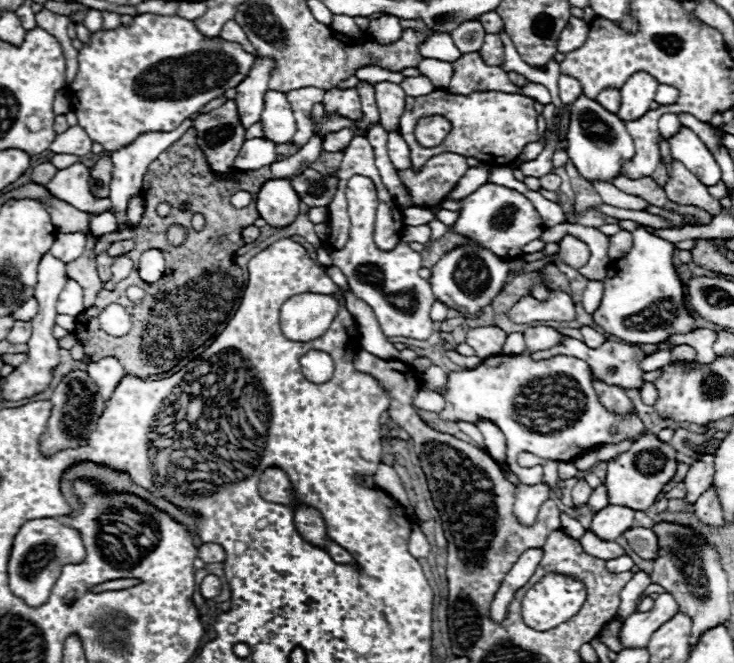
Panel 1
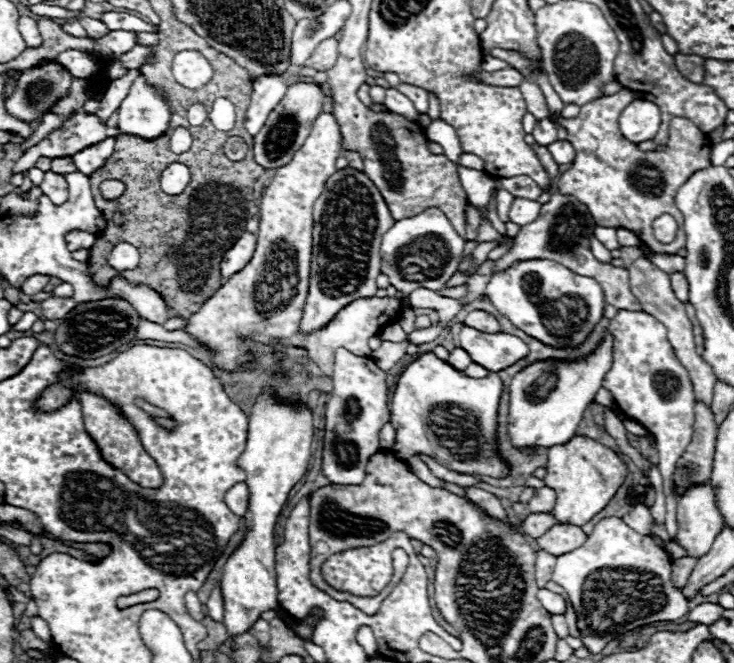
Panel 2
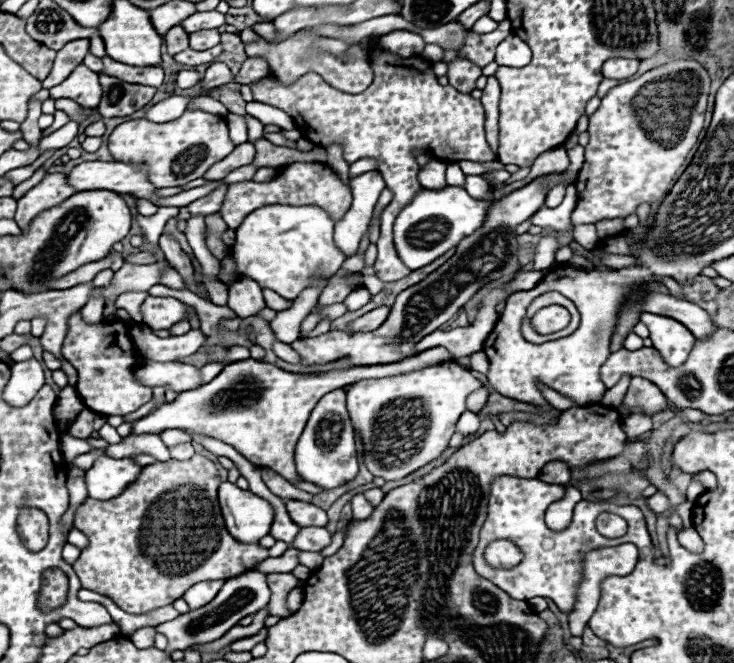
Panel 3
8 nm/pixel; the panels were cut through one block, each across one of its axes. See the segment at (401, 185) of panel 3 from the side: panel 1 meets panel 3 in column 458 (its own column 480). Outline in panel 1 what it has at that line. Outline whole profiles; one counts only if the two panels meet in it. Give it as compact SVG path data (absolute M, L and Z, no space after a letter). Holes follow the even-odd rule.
M473 92L462 96L462 100L460 96L452 94L452 96L418 96L418 98L406 96L405 102L405 111L400 118L398 132L408 143L414 170L422 168L422 164L426 164L430 156L444 152L462 154L466 158L476 158L490 165L509 165L528 142L538 140L538 112L534 110L534 100L526 96L502 94L502 92ZM434 114L440 114L448 122L452 122L452 128L440 146L424 148L416 142L414 128L420 118Z

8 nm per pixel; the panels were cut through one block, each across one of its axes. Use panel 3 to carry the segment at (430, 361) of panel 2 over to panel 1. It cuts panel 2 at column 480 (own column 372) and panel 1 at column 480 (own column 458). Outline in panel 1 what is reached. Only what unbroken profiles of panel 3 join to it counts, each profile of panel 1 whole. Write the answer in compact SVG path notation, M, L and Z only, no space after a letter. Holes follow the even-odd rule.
M530 326L524 332L526 350L514 356L490 356L484 362L492 362L494 366L494 382L492 368L486 368L484 362L472 370L450 372L448 374L448 394L444 396L446 408L440 412L444 420L466 420L476 422L478 418L492 420L492 404L494 404L494 424L506 436L506 464L524 484L542 482L544 468L520 468L516 462L520 452L530 452L538 458L548 460L576 460L582 452L602 446L608 442L620 442L628 436L638 438L644 432L644 424L640 418L618 418L610 414L596 398L592 388L592 370L586 362L568 356L556 356L552 360L532 362L530 354L538 350L552 348L564 340L564 334L550 326ZM586 378L586 380L584 380ZM610 428L616 428L616 434L610 434Z

